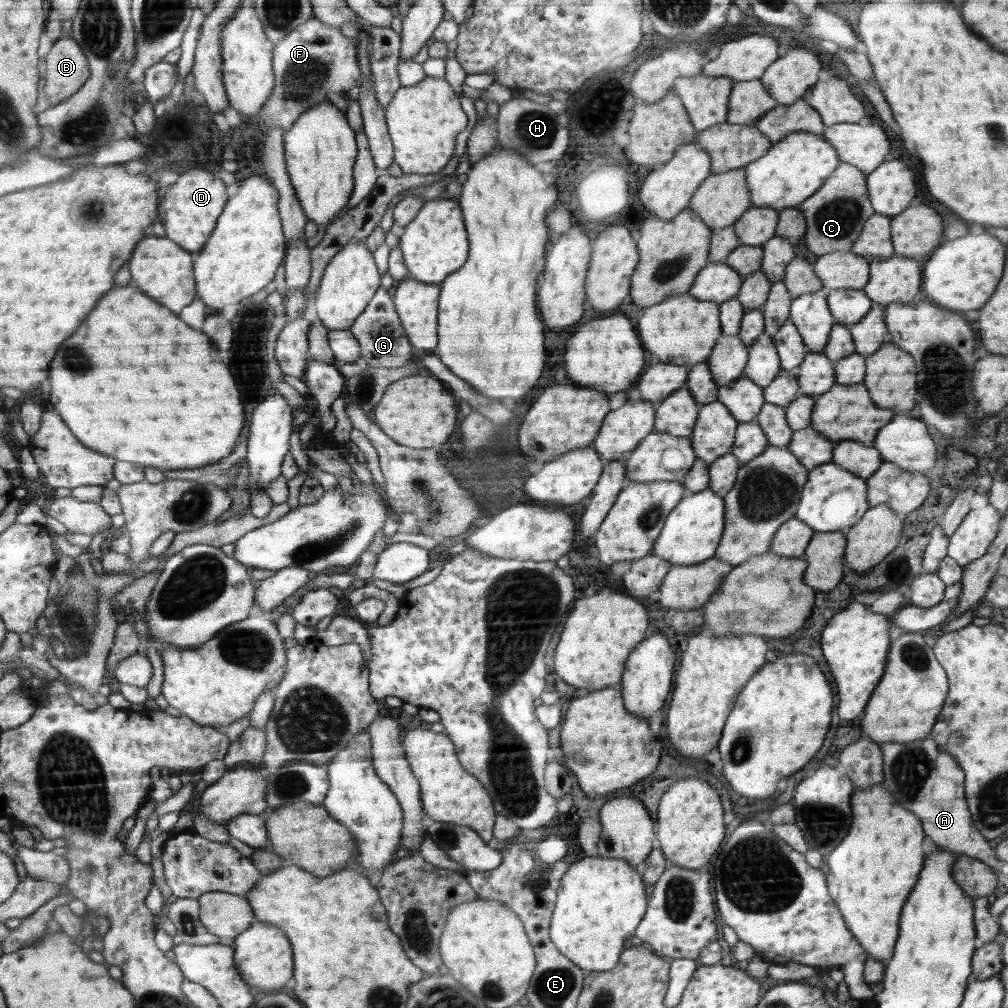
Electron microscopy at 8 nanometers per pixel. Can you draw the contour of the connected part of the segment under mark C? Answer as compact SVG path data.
M840 163L821 188L796 206L804 215L807 230L801 244L818 257L831 252L848 252L861 236L874 209L868 193L868 176L852 164Z

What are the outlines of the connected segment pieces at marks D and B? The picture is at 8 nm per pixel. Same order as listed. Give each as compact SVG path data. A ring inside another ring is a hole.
M192 168L192 170L181 169L181 172L180 178L177 178L168 190L164 190L164 198L162 196L160 198L162 208L158 208L156 220L164 224L166 237L197 254L212 238L217 220L229 202L228 194L226 184L206 170Z
M70 36L58 40L46 56L46 82L42 88L50 107L76 95L91 75L89 61L81 45Z

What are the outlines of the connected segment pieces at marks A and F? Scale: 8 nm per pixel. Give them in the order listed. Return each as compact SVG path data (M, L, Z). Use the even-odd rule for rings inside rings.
M932 737L915 740L909 743L882 743L883 754L883 785L892 793L895 801L906 810L913 812L920 818L926 838L930 838L942 850L954 854L965 854L982 861L989 866L997 876L1002 862L996 858L995 850L989 846L989 840L973 825L965 797L965 770L962 770L953 754L941 751Z
M313 16L308 22L295 28L290 34L286 35L273 50L273 71L276 77L272 95L266 105L261 107L263 121L271 127L280 127L286 132L314 106L326 101L328 90L336 90L336 94L341 94L345 99L346 92L340 90L358 90L360 78L362 78L360 64L357 60L358 48L357 40L354 37L344 37L340 32L340 26L329 26L325 22Z

